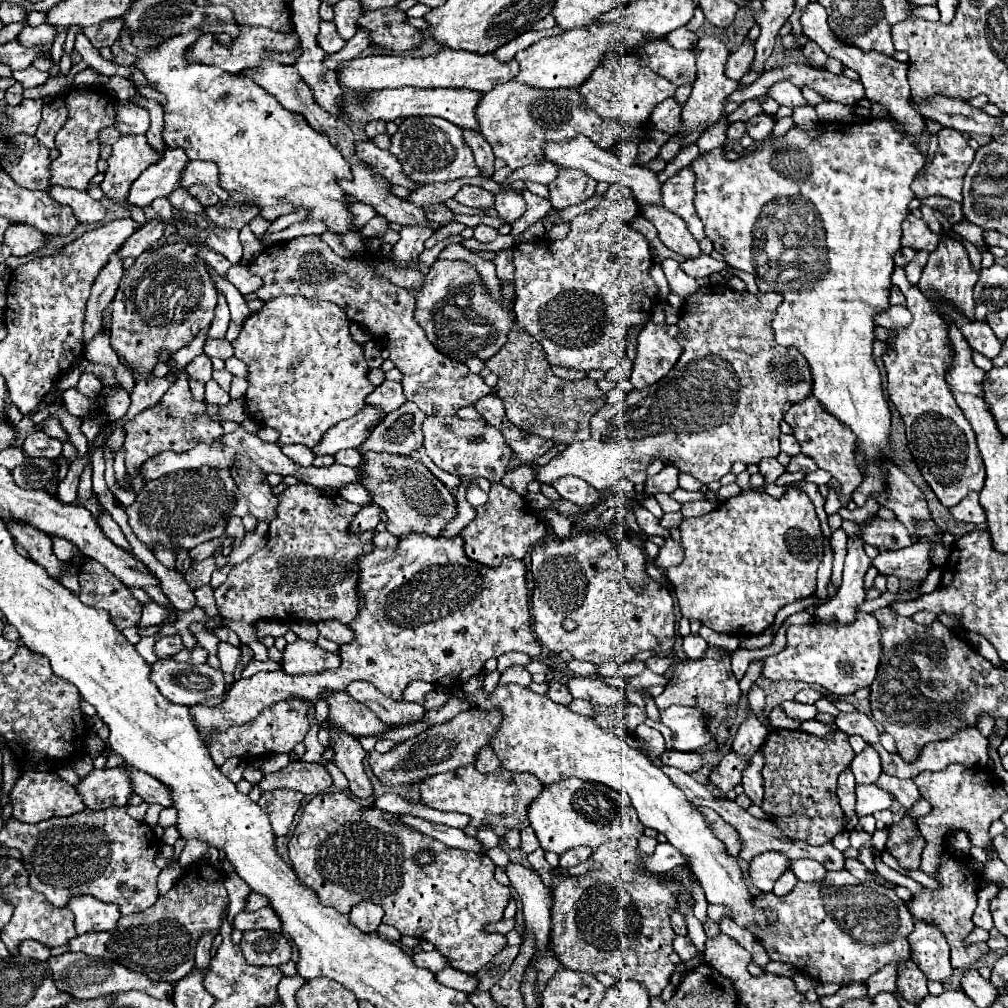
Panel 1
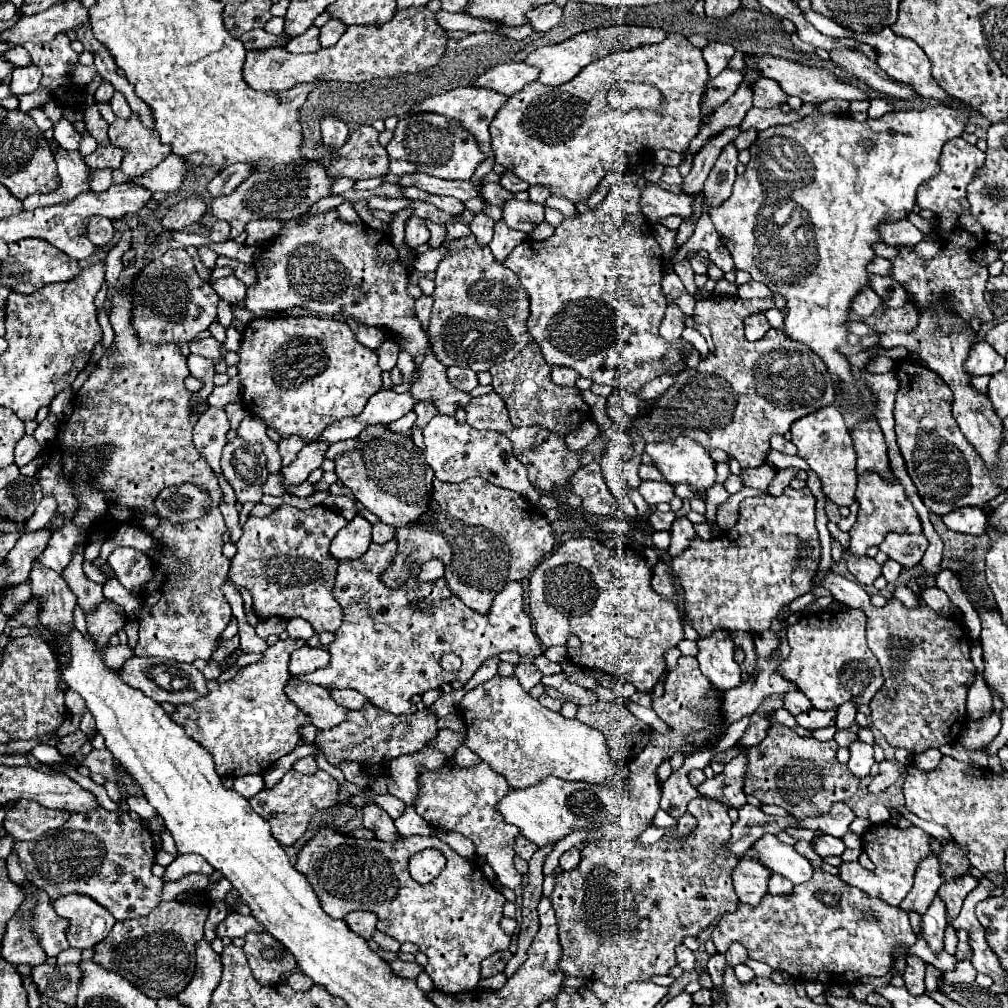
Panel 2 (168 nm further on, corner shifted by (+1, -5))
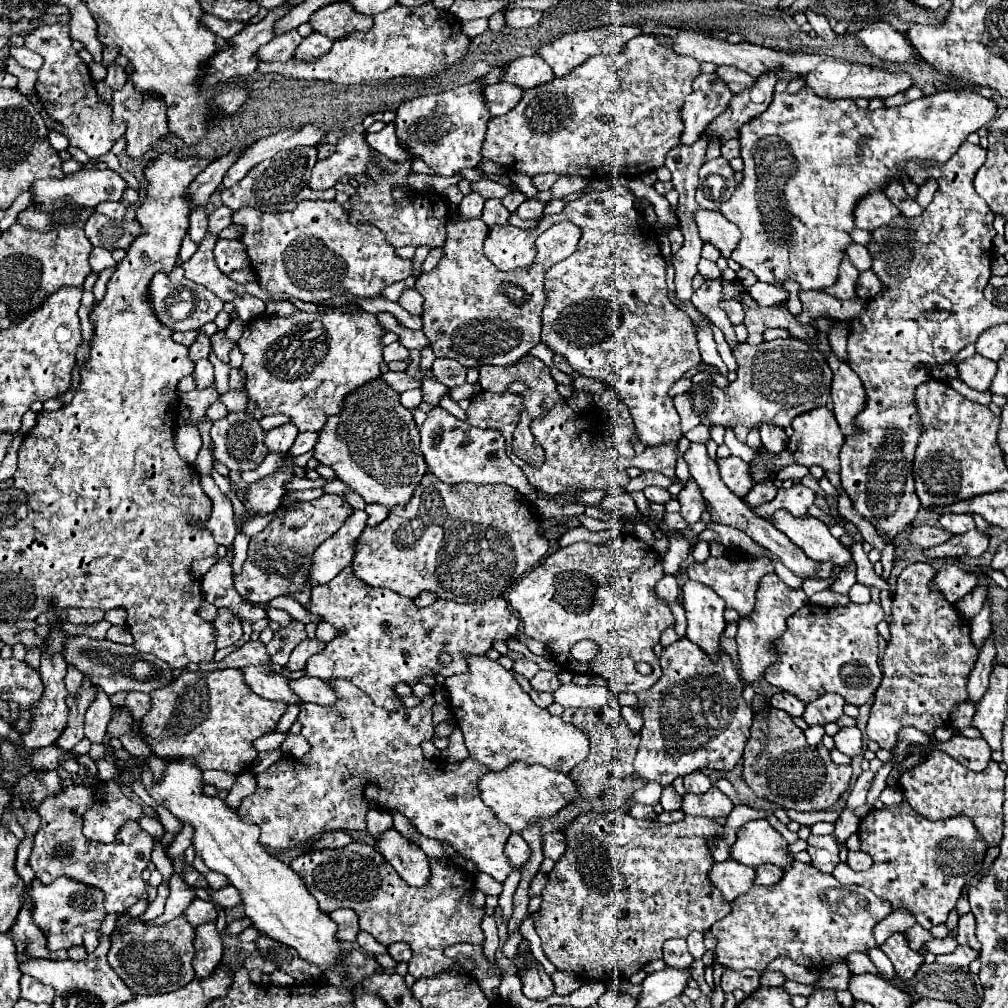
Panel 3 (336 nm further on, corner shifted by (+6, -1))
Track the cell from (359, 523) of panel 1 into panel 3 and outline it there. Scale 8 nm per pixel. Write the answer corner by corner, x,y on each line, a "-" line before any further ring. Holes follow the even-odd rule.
352,511
352,515
342,523
342,527
326,539
314,553
312,563
312,575
310,583
320,585
328,583
342,571
346,565
352,563
356,553
356,541
360,539
362,531
366,527
366,511

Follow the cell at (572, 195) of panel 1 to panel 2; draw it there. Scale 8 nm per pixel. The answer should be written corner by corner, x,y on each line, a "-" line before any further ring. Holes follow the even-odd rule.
669,33
657,45
645,45
631,51
617,51
607,55
605,59
593,61
589,67
585,67
585,71
581,71
581,75
561,87
531,83
523,91
511,95
511,99
505,103
505,107
499,109
489,127
495,163
503,165
507,171
515,173
529,185
547,185
553,195
563,195
573,203
585,203
591,191
601,183
607,173
629,173
631,167
649,163
653,151
657,149
671,149
683,153
689,147
689,141
699,131
699,105
707,81
709,73
701,51
693,47
685,35
-
623,81
655,85
663,95
661,107
657,111
633,109
629,113
621,113
609,107
609,87
613,87
613,83

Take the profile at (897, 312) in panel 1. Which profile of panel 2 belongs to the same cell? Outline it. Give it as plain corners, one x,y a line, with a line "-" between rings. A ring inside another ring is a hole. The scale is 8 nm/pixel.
865,285
855,297
853,297
853,303
851,303
851,309
861,315
861,317
869,317
871,313
879,311
879,309
885,309
885,303
871,291
869,285

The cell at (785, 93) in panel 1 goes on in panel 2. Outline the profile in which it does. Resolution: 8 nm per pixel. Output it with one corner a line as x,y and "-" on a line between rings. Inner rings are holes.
757,77
751,83
751,91
753,91
753,107
779,107
779,103
787,101
787,95
781,91
781,87
777,83
773,83
773,79
765,79
765,77

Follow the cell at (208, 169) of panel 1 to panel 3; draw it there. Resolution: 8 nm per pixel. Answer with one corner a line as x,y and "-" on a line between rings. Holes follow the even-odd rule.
90,169
90,171
78,171
64,179
42,179
40,183
34,183
34,187
30,191
34,193
36,203
42,203
44,207
52,207
52,211
54,211
62,203
68,203
68,201
84,205
84,207
96,207
102,201
120,201
126,189
128,189
128,183
116,171

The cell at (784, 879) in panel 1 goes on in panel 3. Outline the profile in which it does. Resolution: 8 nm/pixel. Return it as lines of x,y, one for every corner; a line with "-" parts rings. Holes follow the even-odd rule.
756,867
756,883
758,885
776,885
784,877
784,869
780,867

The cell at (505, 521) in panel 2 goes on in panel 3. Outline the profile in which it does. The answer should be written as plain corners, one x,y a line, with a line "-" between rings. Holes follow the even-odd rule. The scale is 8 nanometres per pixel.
426,473
422,483
416,487
412,499
408,501
408,505
404,507
394,507
388,515
386,521
382,521
376,527
366,527
362,537
358,539
356,545
356,555
354,555
354,575
358,579
362,579
364,583
372,585
372,587
384,587
384,589
392,589
394,593
400,593
404,597
416,597
420,591
434,591
440,599
450,599
456,603
476,603
476,601
484,601
496,595
504,595
506,589
512,587
514,581
518,581
526,571
530,571
546,553
548,553
548,539
540,533
540,521
532,509
532,503
528,503
528,499
524,499
520,493
512,491
512,487
508,485
474,485
474,483
458,483
458,485
448,485
442,483
436,475

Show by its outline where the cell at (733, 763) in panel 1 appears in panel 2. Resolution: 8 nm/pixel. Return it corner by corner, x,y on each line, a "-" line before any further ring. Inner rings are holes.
695,797
689,803
689,813
695,815
697,827
687,837
673,839
671,835
653,845
645,845
639,839
599,839
597,843
585,843
581,849
581,863
575,871
557,875
549,899
559,927
559,967
563,975
603,981
619,989
629,983
651,981
653,975
667,975
675,965
675,947
683,937
699,935
721,915
739,907
739,899
731,885
731,871
739,861
725,849
733,825
725,805
713,799

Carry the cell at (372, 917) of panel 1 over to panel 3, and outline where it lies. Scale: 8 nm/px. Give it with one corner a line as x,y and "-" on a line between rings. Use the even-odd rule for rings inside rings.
336,909
330,913
330,919
338,925
338,939
340,941
356,941
360,933
358,915
352,909

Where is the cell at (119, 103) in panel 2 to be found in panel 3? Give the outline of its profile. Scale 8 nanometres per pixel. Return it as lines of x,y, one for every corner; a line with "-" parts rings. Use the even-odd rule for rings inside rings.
110,63
110,67
108,67
108,75
106,75
106,79
104,79
106,87
110,87
112,91
120,91
120,89
124,87
126,79
128,79
128,77
126,77
126,71
124,71
120,65

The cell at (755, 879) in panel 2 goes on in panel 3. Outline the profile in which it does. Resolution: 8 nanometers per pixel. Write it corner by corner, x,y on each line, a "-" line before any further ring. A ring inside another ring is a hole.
728,859
722,863
714,863
710,871
710,879
712,883
716,883
716,887
720,887
720,891
724,893
724,899
734,901
736,897
748,893
748,889
754,885
756,871
748,865

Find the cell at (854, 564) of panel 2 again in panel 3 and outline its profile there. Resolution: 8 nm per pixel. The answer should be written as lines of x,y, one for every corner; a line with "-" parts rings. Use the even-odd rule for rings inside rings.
776,511
772,523
794,541
808,557
816,561
830,561
834,565
846,567
852,563
852,553
848,547
836,539
830,529
816,517
796,519
788,515
788,511

